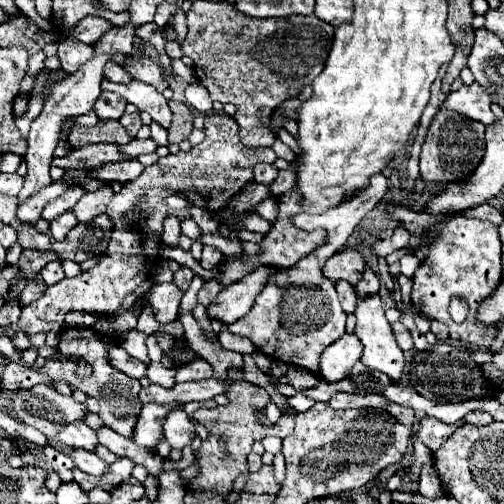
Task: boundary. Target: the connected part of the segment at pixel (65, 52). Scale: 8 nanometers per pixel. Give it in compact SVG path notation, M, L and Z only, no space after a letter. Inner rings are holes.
M62 38L58 42L58 58L66 74L76 72L92 56L92 46L82 44L78 38Z

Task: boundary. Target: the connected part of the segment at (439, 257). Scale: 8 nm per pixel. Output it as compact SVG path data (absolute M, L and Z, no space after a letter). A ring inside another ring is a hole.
M456 218L448 226L444 226L440 238L430 246L428 258L422 262L414 276L412 302L418 312L432 320L440 320L450 326L450 338L464 344L490 346L494 338L484 338L476 326L472 326L472 318L476 318L476 306L488 296L488 290L500 282L500 238L498 226L484 220L474 218ZM454 296L464 298L470 304L468 316L462 324L454 324L448 314L448 304Z

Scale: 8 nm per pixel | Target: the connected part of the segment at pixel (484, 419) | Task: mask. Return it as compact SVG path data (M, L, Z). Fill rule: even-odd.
M484 410L468 412L468 414L464 416L464 420L466 420L468 424L474 424L474 426L488 426L488 424L494 422L494 418L492 418L488 412L484 412Z

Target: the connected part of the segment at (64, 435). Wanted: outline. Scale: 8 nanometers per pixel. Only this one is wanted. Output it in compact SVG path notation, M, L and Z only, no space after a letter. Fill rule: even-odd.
M72 422L72 424L64 426L64 430L54 438L54 442L58 442L60 446L66 446L66 448L82 448L82 450L90 450L90 452L94 452L96 446L100 444L96 432L90 426L86 426L84 422Z

